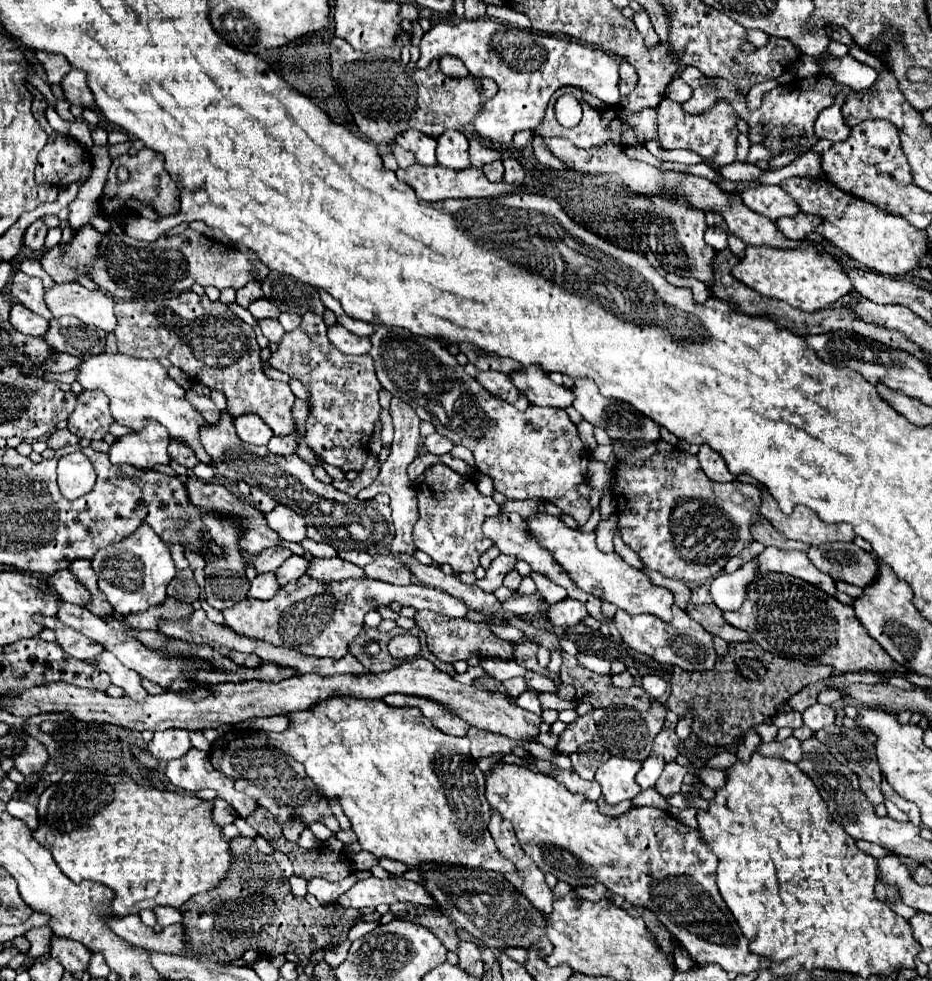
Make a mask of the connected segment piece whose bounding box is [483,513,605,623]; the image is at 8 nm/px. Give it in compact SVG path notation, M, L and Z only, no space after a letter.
M499 513L497 517L489 517L489 521L485 521L485 525L483 525L483 533L485 533L485 537L489 537L491 541L495 541L495 547L499 547L501 553L513 555L513 557L517 557L517 559L523 559L523 561L527 561L527 563L533 567L533 571L545 573L545 575L547 575L549 579L553 579L557 585L565 587L567 593L569 593L569 597L583 601L591 617L595 617L595 619L599 619L601 623L605 623L605 621L603 621L603 615L601 615L601 601L597 601L597 597L589 597L587 593L583 593L581 589L577 589L577 587L571 583L571 579L569 579L569 577L559 569L559 565L553 561L551 553L547 553L537 541L533 541L533 537L529 537L525 519L523 519L521 515L517 515L517 513Z

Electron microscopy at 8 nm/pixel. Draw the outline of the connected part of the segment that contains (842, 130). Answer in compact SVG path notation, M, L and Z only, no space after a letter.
M839 93L835 98L834 104L829 109L823 109L815 121L815 133L817 139L827 139L827 141L845 141L845 137L849 137L851 127L845 125L843 115L841 115L841 107L845 102L843 93Z

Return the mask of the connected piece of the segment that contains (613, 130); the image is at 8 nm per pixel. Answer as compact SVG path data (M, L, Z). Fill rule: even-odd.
M559 93L553 95L547 111L545 111L545 119L543 123L535 129L537 137L565 137L569 141L573 141L573 145L581 147L581 149L591 149L597 145L597 141L613 141L619 143L621 147L637 147L637 145L645 145L649 139L657 137L657 107L645 107L637 113L629 113L623 107L603 107L603 109L595 109L589 103L585 103L581 97L581 105L583 105L583 119L577 127L573 129L565 129L557 123L555 119L555 111L553 111L553 103L559 97ZM589 111L589 113L587 113Z

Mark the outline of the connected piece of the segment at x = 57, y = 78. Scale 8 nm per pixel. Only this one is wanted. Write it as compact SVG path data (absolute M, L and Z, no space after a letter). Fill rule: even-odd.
M37 51L37 59L41 61L45 75L47 75L47 83L61 83L61 79L65 77L65 73L71 71L71 65L65 57L61 55L53 55L53 53L45 53L45 51Z

